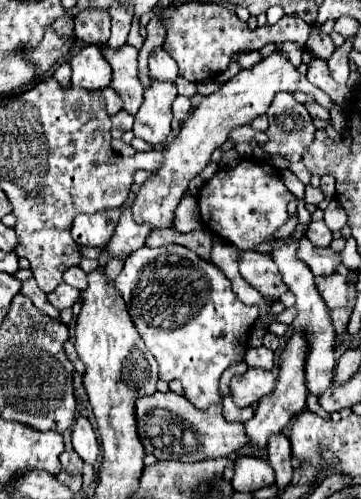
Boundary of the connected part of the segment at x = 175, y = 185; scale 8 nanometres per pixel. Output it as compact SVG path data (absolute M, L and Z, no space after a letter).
M278 51L268 55L250 69L240 69L240 73L234 79L230 79L226 85L222 85L220 91L210 93L208 97L202 99L202 103L182 123L182 129L174 137L174 141L164 147L164 159L160 169L150 173L150 177L146 179L146 183L142 183L140 193L132 203L134 221L150 225L152 231L174 227L174 211L180 199L184 197L184 193L188 191L190 179L194 179L210 163L212 151L218 149L228 139L228 133L234 127L248 125L258 115L264 115L278 91L288 91L288 93L302 91L311 94L314 100L327 110L333 105L328 94L310 85L308 79L300 75L296 67L292 67L290 61L282 57Z

